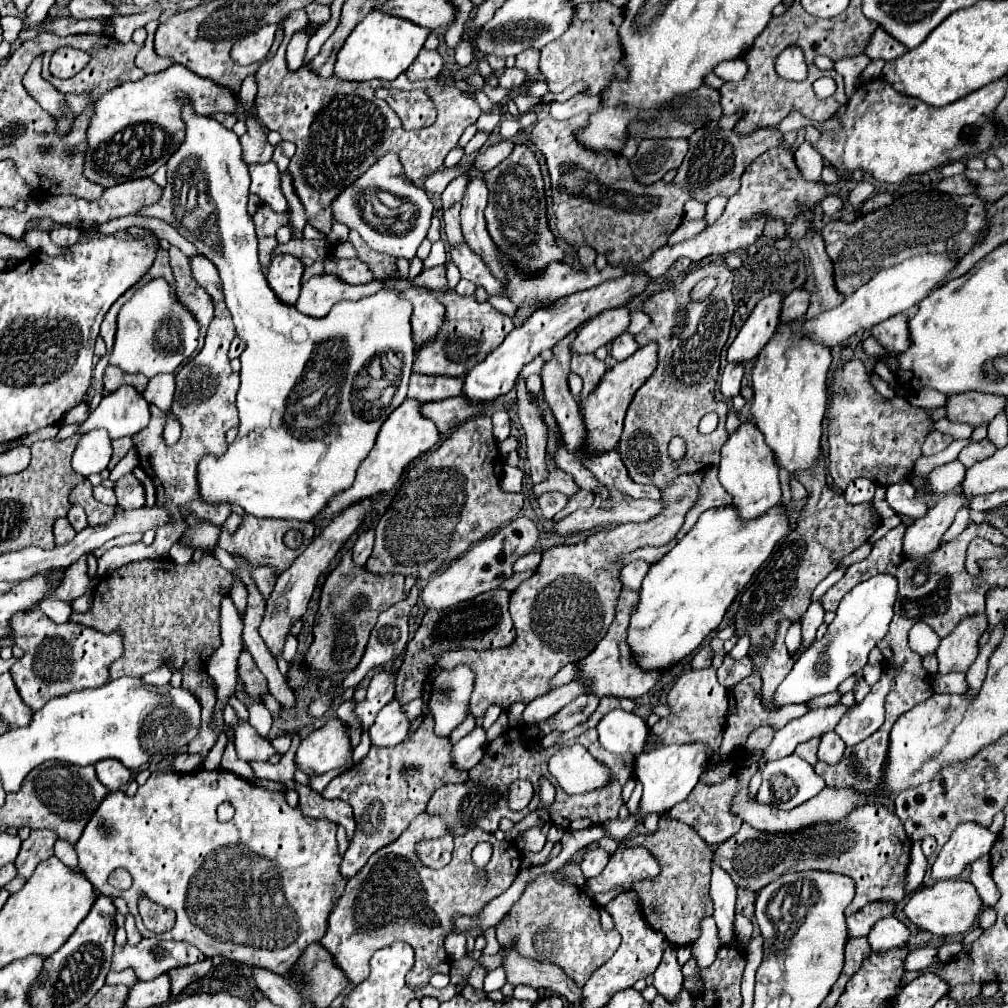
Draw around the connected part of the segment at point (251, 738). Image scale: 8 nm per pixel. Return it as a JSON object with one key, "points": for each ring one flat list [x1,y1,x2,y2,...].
{"points":[[231,704,223,708,223,720,235,726,235,746,241,760,269,760,275,754,275,748,263,740,249,722,241,722]]}

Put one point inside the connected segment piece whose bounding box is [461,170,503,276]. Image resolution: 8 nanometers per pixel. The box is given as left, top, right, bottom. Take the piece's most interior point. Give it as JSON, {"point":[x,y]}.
{"point":[472,220]}

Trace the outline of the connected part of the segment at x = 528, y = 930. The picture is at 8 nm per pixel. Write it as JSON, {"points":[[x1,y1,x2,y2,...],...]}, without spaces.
{"points":[[555,874,537,876,515,906,507,912,503,922,497,924,497,940,501,946,513,946,519,954,535,958,539,962,557,964,569,978,575,978,577,986,607,962,621,944,617,930,603,930,599,922,597,902,587,896,585,890,571,884,561,884]]}

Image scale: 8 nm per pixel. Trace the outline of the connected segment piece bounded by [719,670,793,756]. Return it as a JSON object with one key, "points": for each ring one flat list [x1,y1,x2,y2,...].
{"points":[[757,670,745,680,741,680,735,688,729,690,729,714,727,728,723,734,723,742,719,746,719,754,733,754,745,748,749,734,759,726,771,726,773,730,783,728,793,718,769,714,763,704,757,700,755,692,761,686,761,676]]}

